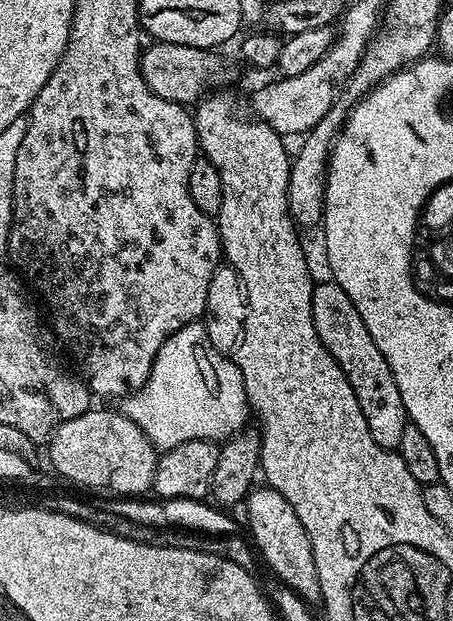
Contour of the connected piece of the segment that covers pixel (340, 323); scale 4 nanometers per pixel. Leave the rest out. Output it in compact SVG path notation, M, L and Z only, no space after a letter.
M334 281L327 282L317 282L312 288L314 329L330 357L334 357L342 373L346 373L346 381L350 381L350 389L354 389L354 397L358 397L358 405L366 417L370 437L374 437L382 449L396 451L402 441L402 433L410 426L402 405L402 393L398 393L398 381L394 381L394 373L382 349L374 345L374 337L370 337L358 309L354 309L354 301L346 297L346 289Z

